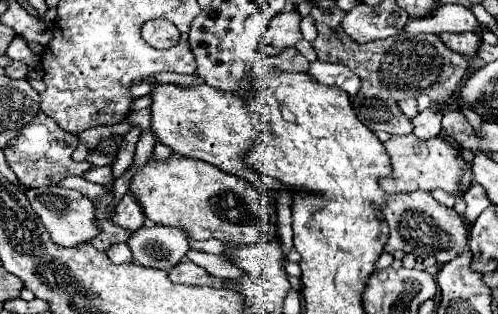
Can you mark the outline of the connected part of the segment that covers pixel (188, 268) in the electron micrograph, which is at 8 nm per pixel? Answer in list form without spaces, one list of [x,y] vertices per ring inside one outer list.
[[[189,259],[181,261],[177,267],[169,269],[169,279],[175,283],[185,285],[209,285],[209,287],[223,287],[223,279],[209,275],[203,267],[191,263]]]

